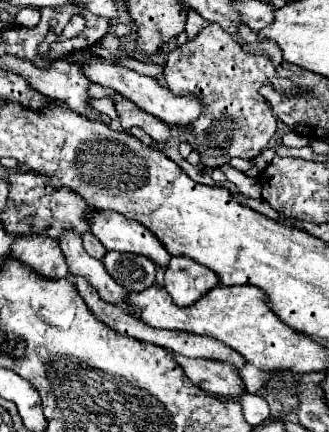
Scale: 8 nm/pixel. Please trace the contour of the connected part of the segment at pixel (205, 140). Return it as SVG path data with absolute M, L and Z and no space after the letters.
M216 22L208 24L194 40L174 48L168 54L164 68L164 84L176 94L198 94L206 112L188 128L188 142L200 152L206 166L214 168L224 164L220 158L256 158L276 132L276 120L268 102L262 98L260 88L270 80L274 82L276 68L270 58L260 54L246 54L238 40L222 30Z

